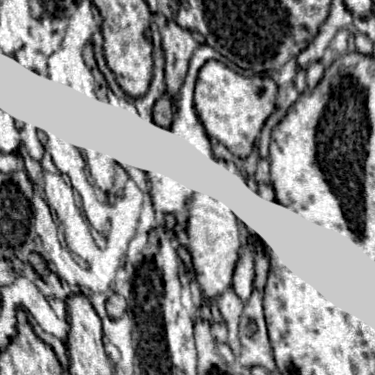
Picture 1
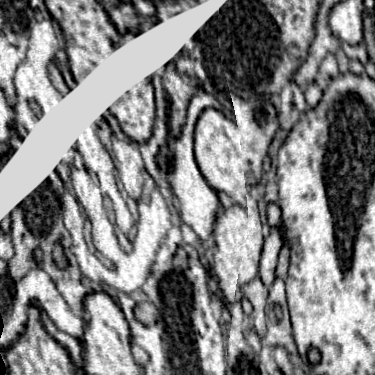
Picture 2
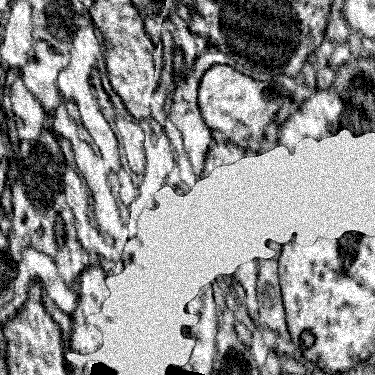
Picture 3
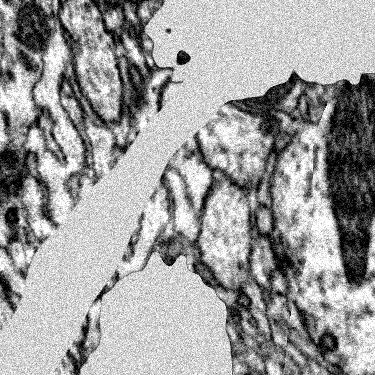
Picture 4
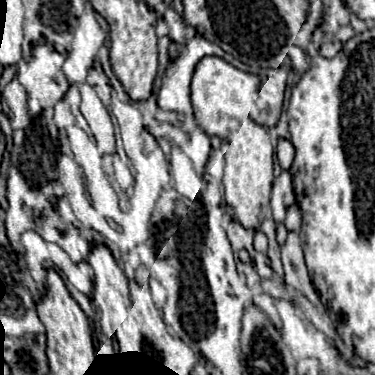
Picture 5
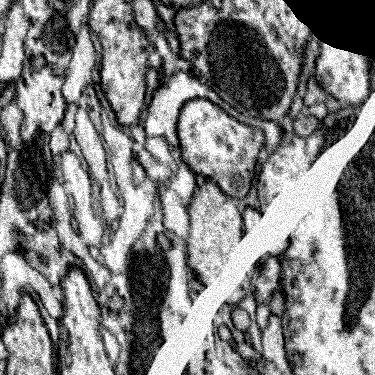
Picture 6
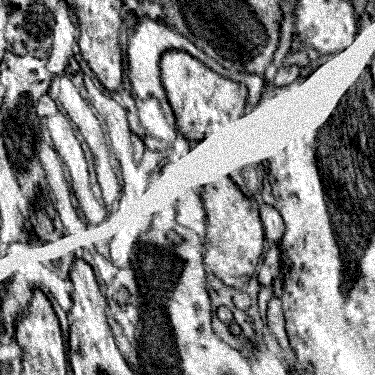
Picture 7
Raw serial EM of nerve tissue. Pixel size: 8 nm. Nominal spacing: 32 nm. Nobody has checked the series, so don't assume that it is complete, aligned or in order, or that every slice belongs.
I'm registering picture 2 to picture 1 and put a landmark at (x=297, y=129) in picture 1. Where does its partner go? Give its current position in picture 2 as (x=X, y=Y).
(x=305, y=150)

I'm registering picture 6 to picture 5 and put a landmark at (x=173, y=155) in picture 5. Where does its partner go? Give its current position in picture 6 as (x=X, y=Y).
(x=160, y=188)

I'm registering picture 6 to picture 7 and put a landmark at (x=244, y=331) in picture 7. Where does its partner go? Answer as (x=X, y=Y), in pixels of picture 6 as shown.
(x=244, y=351)

